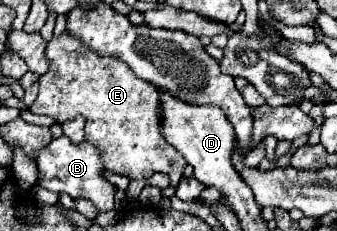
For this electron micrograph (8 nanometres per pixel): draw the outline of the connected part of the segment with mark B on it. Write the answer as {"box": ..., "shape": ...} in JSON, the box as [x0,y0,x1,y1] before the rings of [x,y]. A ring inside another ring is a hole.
{"box":[36,136,114,212],"shape":[[[66,136],[54,138],[46,148],[36,152],[36,166],[40,174],[40,186],[52,192],[66,192],[72,198],[88,198],[92,200],[98,212],[108,212],[114,208],[114,188],[102,178],[104,164],[100,164],[100,156],[92,144],[72,144]]]}

